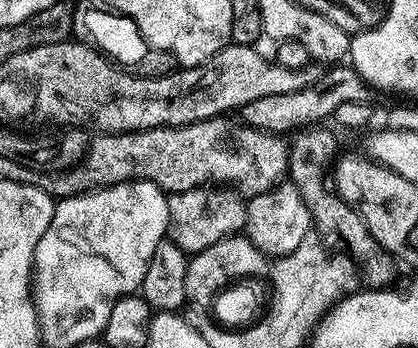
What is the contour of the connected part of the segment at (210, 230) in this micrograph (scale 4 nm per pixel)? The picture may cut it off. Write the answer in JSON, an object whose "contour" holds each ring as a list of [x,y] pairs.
{"contour":[[[202,187],[168,194],[168,240],[174,241],[186,255],[192,255],[219,243],[219,239],[240,234],[245,228],[246,198],[232,187]]]}

